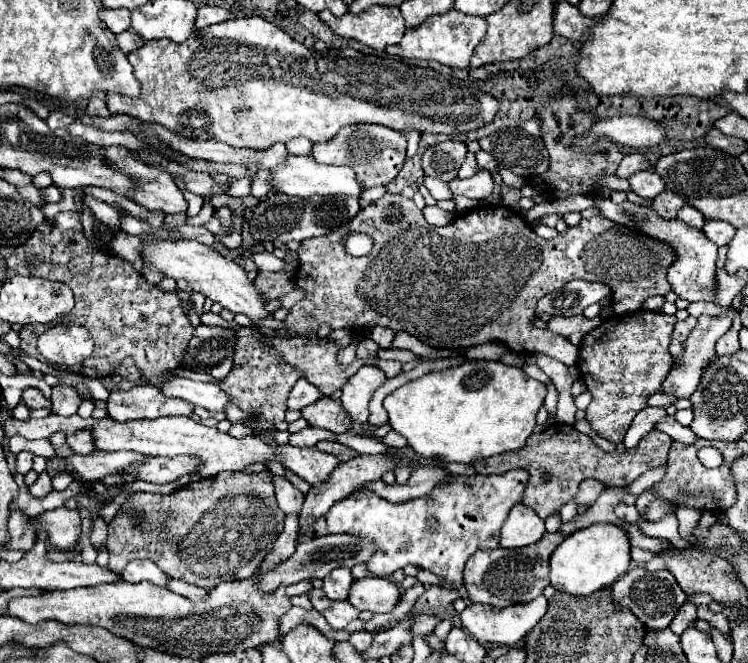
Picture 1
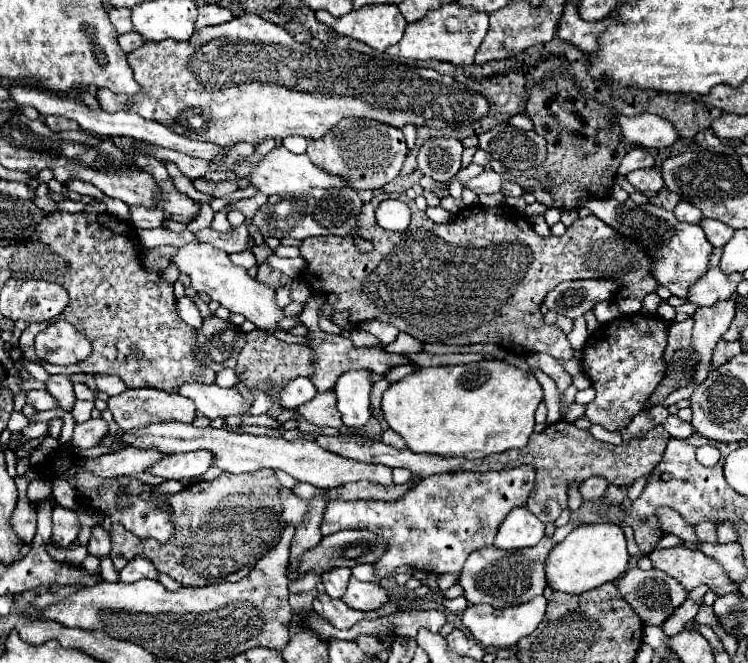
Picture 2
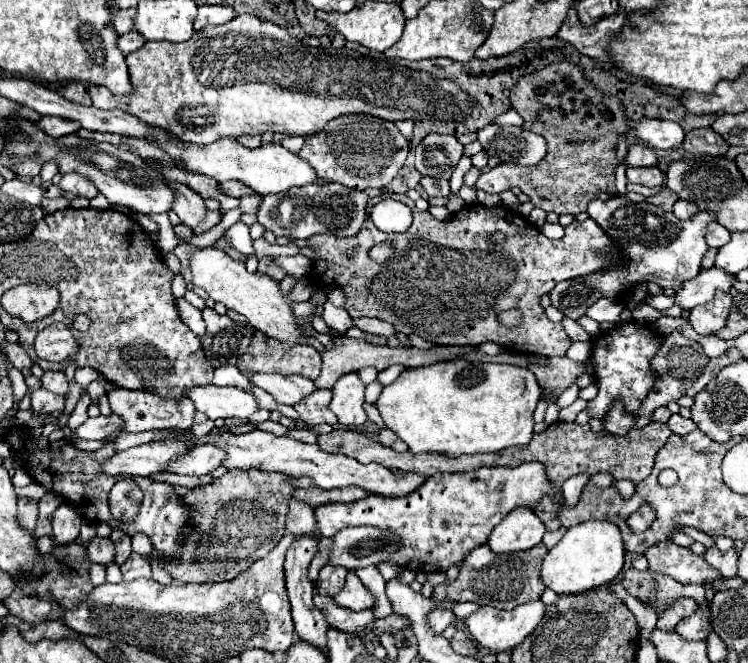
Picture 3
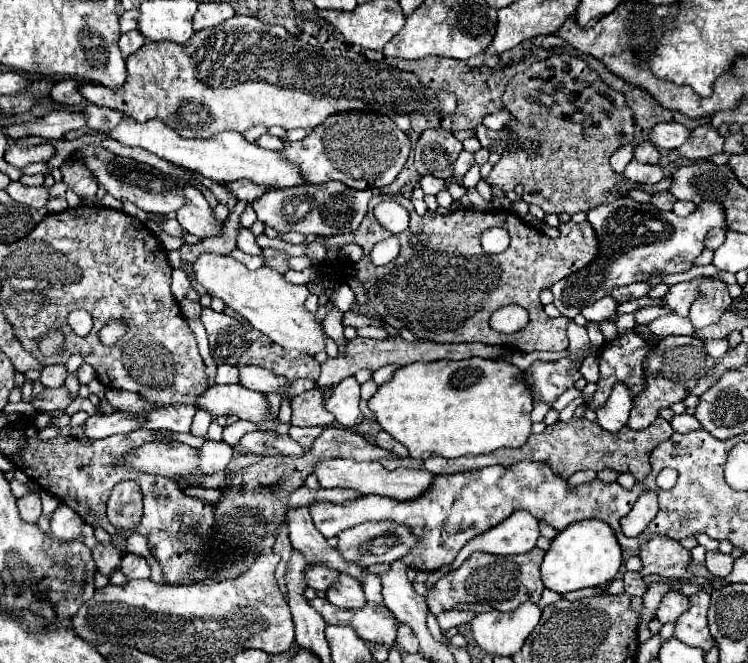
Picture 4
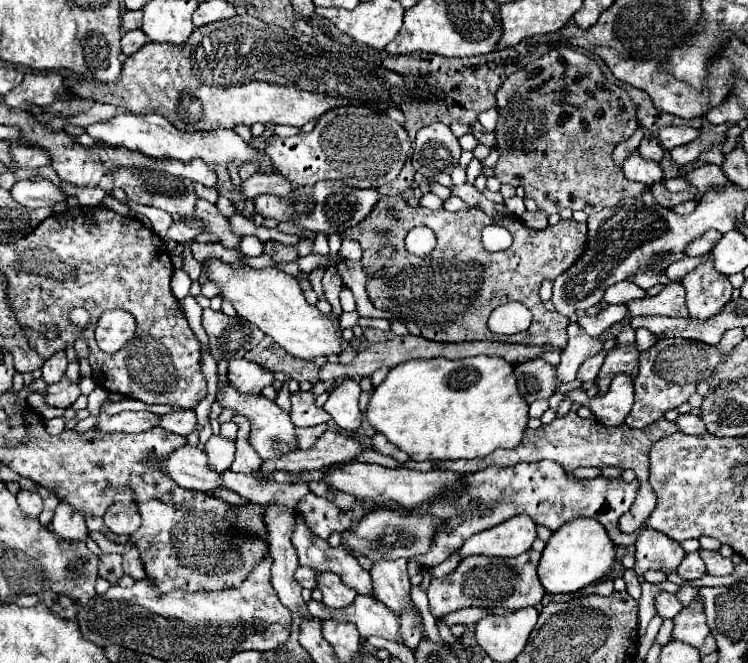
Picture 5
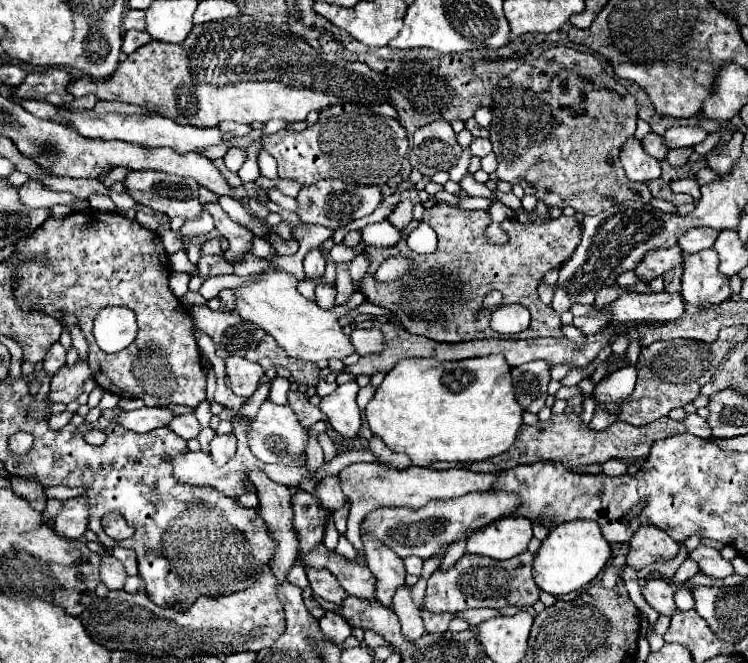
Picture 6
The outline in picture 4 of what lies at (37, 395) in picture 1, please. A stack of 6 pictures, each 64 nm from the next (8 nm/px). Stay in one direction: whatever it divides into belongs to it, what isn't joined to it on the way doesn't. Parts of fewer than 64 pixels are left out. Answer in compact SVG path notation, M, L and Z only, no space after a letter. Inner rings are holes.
M66 386L56 388L56 390L44 390L40 396L32 400L36 412L52 412L52 410L66 410L68 404L72 402Z

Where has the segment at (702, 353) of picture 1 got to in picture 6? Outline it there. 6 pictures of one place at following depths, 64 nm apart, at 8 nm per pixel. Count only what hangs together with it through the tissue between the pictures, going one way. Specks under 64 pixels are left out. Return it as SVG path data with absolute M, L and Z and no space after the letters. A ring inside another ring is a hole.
M714 248L698 254L684 254L682 296L688 306L708 308L730 298L730 280L718 272L718 254Z

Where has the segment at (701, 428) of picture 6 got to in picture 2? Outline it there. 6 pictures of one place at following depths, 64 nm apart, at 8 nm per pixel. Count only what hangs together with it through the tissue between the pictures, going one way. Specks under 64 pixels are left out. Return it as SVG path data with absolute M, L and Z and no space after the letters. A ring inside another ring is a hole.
M668 416L666 420L664 420L664 430L672 436L672 438L688 438L688 436L692 436L692 426L688 424L688 422L682 422L678 416Z

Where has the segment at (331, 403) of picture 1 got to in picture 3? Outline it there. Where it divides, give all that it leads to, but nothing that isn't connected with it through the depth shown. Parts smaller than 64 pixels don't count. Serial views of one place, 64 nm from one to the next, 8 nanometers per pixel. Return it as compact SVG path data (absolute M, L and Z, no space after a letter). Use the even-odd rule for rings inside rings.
M314 390L308 398L304 398L300 404L296 404L294 410L310 426L314 426L314 424L334 426L338 420L336 420L336 414L332 414L332 410L328 408L330 400L332 400L332 390Z

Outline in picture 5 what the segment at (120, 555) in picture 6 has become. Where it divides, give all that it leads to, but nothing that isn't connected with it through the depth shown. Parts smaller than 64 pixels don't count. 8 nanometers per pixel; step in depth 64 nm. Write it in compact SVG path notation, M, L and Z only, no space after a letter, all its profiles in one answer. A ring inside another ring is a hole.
M132 548L132 550L126 552L122 558L124 558L124 562L122 562L122 566L124 566L124 574L128 574L128 576L132 576L132 578L136 578L136 580L146 578L144 562L140 560L140 552L138 552L138 550Z

